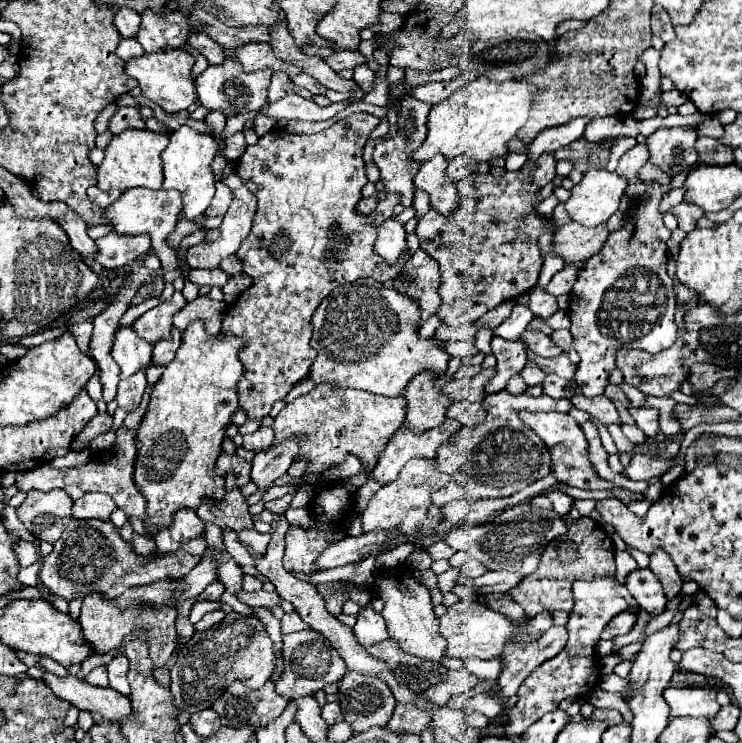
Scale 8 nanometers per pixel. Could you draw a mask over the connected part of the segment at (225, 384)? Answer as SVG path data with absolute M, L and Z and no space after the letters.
M194 321L182 333L182 343L176 351L176 357L166 365L160 381L154 385L150 393L150 403L146 415L142 419L142 427L136 437L136 463L134 463L134 485L142 495L146 495L146 519L142 521L148 535L168 527L172 523L172 515L178 509L196 509L202 499L222 501L224 477L214 475L214 459L222 453L224 431L232 421L232 415L238 411L238 395L236 383L244 375L244 367L238 359L238 351L242 349L242 339L232 337L210 337L204 329L202 321Z

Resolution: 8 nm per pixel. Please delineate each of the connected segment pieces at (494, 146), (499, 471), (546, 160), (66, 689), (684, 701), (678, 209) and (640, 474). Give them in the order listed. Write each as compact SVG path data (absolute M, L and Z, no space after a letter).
M478 77L448 99L438 105L432 105L428 115L428 135L424 143L412 153L412 159L424 163L434 155L444 155L446 161L452 161L458 155L468 155L476 161L490 161L498 155L506 155L506 143L514 139L516 131L526 123L532 99L536 95L534 85L524 81L488 81Z
M508 391L488 395L482 399L482 407L486 411L484 423L476 427L460 427L454 439L438 449L434 461L438 463L438 469L452 479L432 495L434 507L442 509L446 503L458 499L474 503L482 499L510 497L550 473L550 451L542 439L522 423L518 413L510 411L510 407L516 407L516 395L510 395Z
M544 153L544 155L540 155L538 157L538 161L536 161L536 167L538 169L534 169L534 183L538 185L538 187L544 187L546 183L550 183L554 177L556 177L556 159L554 159L554 155L552 153Z
M44 673L42 681L54 691L58 699L64 699L70 705L88 711L96 723L102 721L120 723L122 717L130 715L130 699L110 687L102 689L86 681L80 681L72 675L56 677L52 673Z
M666 687L664 699L670 705L670 717L686 717L686 715L690 715L690 717L712 719L720 711L714 687Z
M680 203L672 209L672 213L676 215L678 219L678 227L684 231L684 233L690 233L692 229L696 229L696 221L704 215L702 209L694 207L692 203Z
M636 453L636 455L632 455L630 467L626 467L624 473L626 473L626 477L630 477L634 481L650 481L656 475L664 475L672 465L674 465L672 457L660 459L660 457Z

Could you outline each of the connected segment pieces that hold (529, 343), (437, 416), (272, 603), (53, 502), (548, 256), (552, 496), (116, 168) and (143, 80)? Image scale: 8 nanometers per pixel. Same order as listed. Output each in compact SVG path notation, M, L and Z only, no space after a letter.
M526 329L526 331L520 335L520 339L522 339L524 345L526 345L530 351L534 351L536 355L556 357L558 353L562 353L562 349L560 349L558 345L554 345L554 341L552 341L548 335L540 333L540 331Z
M420 373L404 389L404 399L406 399L404 425L408 425L414 435L438 427L438 423L444 421L448 405L446 399L438 395L438 387L444 381L446 381L444 377L436 377L432 373Z
M240 589L240 591L236 591L236 597L238 597L238 601L242 601L250 607L276 607L280 601L278 595L266 593L266 591L252 591L250 593L250 591Z
M30 491L26 501L16 509L18 519L28 533L40 541L56 543L72 519L72 499L64 491Z
M538 239L538 243L540 243L540 249L542 249L542 257L544 257L544 265L542 265L542 271L540 271L538 285L546 287L550 283L550 279L554 277L554 273L558 273L564 267L564 261L554 255L552 239Z
M550 491L550 493L548 493L548 499L552 501L554 511L558 511L560 515L568 513L568 511L572 509L572 503L574 503L574 499L568 497L568 495L562 493L562 491Z
M148 129L142 131L124 131L116 137L112 137L110 145L104 151L104 161L98 167L98 187L102 191L110 189L132 189L132 187L148 187L148 189L160 189L164 181L162 173L162 151L168 147L168 135L154 133Z
M174 49L174 51L158 51L154 55L142 55L130 59L126 65L126 73L138 81L144 97L160 105L166 113L178 113L188 109L192 103L196 103L192 65L194 65L192 55L186 55L186 51L182 49Z

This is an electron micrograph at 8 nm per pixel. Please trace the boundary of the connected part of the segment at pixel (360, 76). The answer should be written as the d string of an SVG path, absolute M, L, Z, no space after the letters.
M368 65L356 67L354 71L354 81L360 83L360 87L366 87L366 93L372 89L372 81L374 81L374 71L368 69Z

